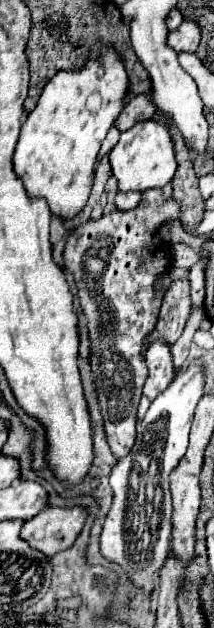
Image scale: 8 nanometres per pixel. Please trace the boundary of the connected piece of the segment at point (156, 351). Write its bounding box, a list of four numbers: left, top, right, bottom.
[143,338,175,398]

